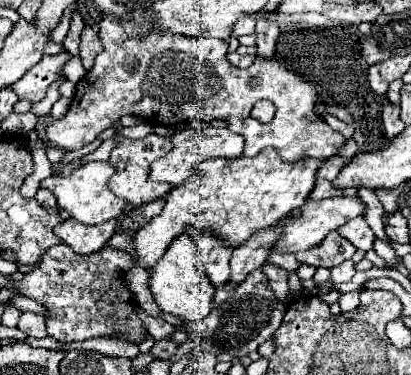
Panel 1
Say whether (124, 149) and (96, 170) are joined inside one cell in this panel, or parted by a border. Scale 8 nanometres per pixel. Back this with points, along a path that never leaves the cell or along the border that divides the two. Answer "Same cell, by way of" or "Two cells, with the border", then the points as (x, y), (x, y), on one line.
Two cells, with the border (108, 162), (115, 169), (114, 175), (108, 181), (109, 188), (116, 197), (123, 199), (127, 204)

